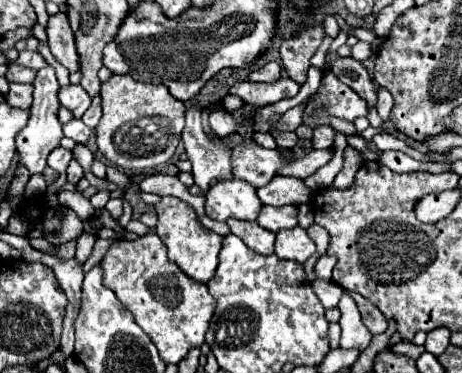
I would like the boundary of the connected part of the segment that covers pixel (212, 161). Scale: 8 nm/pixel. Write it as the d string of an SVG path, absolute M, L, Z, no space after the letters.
M201 107L187 109L187 125L183 131L183 145L189 161L193 163L195 185L201 189L201 197L207 195L210 181L232 179L231 153L221 141L209 141L201 127Z

